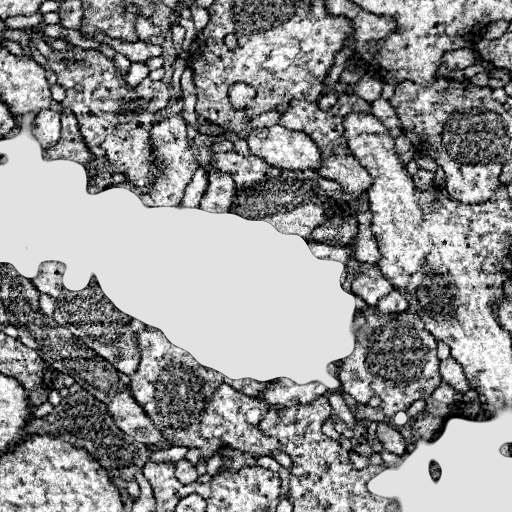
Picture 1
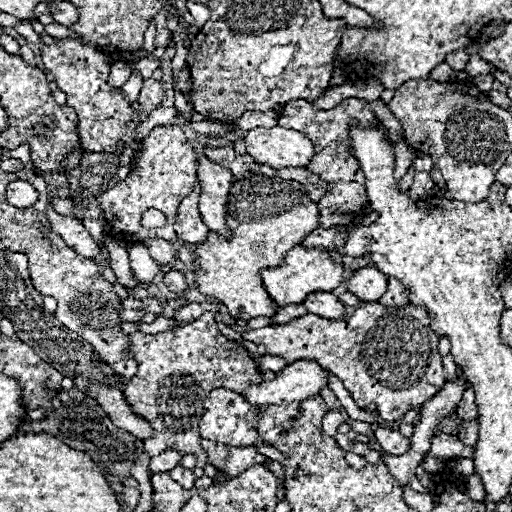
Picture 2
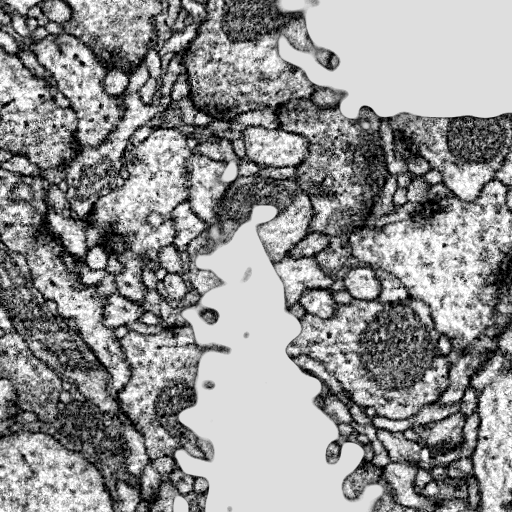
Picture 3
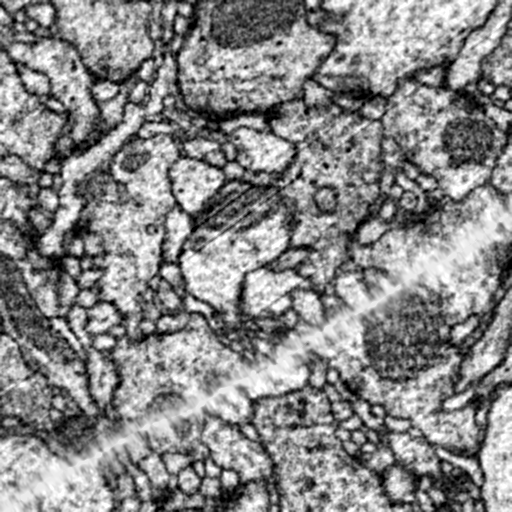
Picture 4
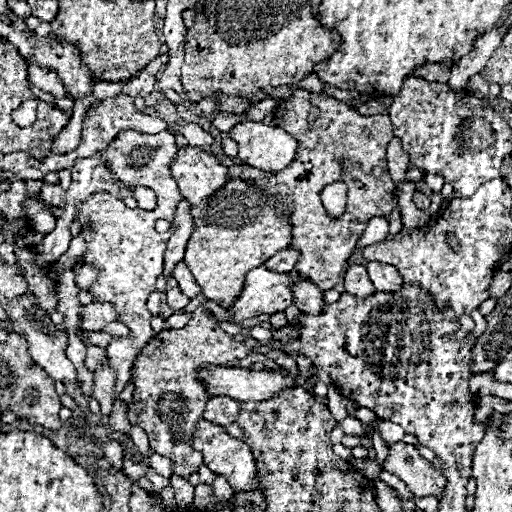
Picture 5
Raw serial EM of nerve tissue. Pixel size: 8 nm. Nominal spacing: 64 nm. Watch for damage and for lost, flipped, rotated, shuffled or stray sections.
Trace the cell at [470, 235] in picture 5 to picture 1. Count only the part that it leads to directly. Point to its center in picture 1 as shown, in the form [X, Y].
[450, 258]

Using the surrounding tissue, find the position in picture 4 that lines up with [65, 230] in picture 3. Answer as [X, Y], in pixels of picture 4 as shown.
[58, 234]

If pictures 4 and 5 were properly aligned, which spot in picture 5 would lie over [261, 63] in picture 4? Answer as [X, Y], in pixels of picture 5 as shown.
[268, 59]

